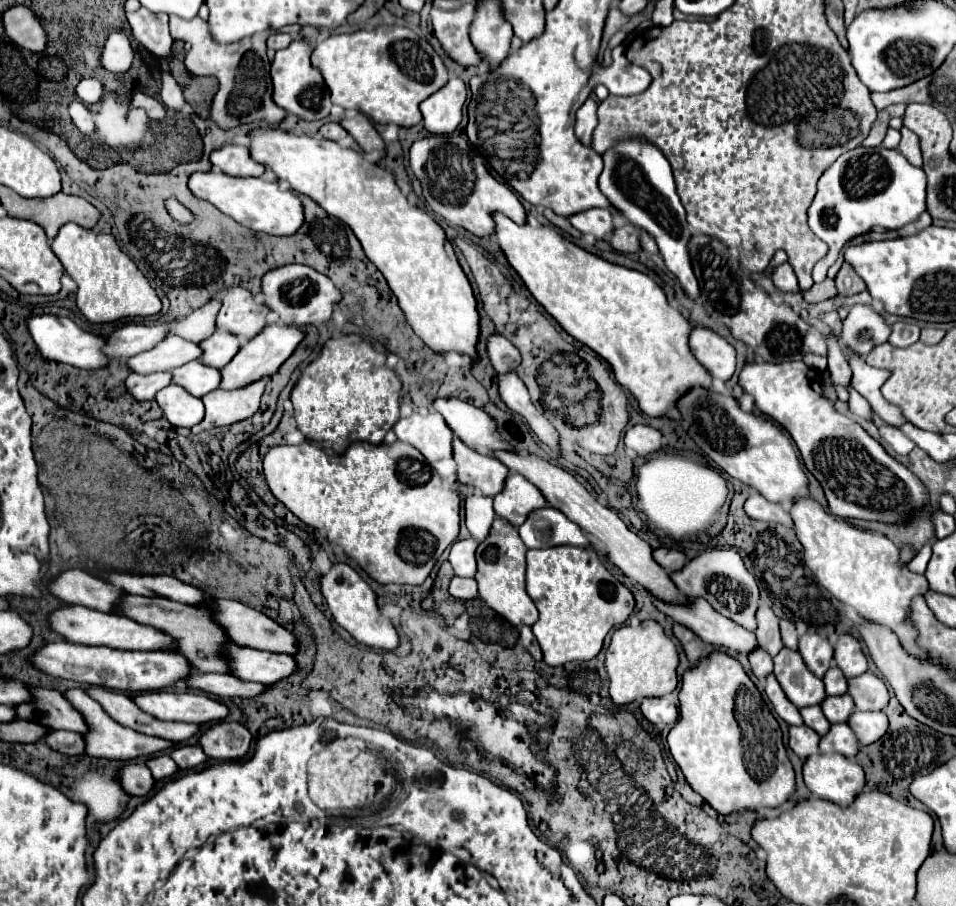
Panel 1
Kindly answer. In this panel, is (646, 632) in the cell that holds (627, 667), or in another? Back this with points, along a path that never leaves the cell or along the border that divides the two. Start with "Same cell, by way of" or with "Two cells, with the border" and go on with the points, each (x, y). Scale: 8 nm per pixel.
Same cell, by way of (642, 650)

